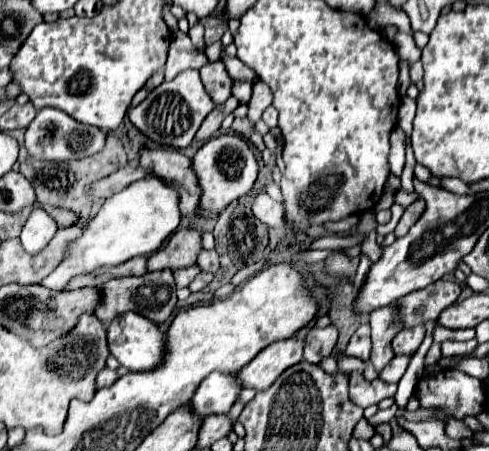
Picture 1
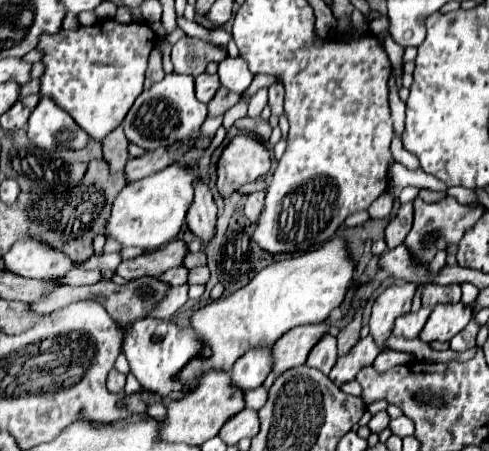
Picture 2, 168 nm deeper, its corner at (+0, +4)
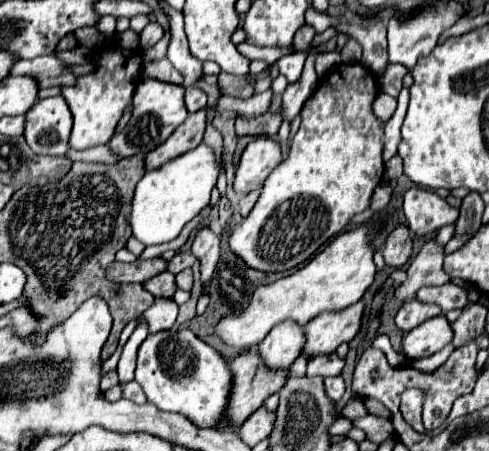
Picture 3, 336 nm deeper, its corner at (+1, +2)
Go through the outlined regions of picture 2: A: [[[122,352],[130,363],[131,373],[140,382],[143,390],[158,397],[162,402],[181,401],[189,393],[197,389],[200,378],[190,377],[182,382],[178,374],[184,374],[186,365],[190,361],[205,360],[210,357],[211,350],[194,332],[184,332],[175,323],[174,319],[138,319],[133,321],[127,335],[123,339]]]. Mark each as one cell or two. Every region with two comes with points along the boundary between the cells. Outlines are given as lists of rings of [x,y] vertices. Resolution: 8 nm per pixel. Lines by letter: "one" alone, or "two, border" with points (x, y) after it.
A: one

